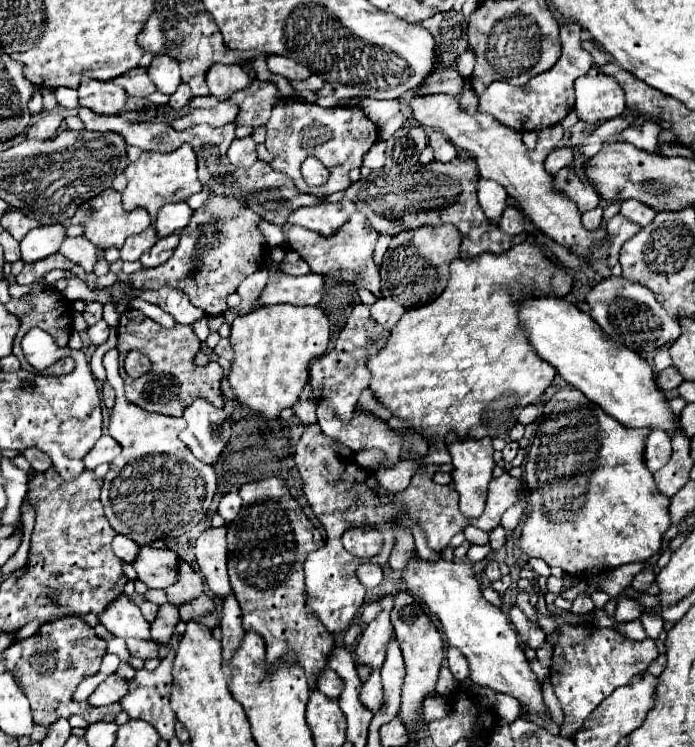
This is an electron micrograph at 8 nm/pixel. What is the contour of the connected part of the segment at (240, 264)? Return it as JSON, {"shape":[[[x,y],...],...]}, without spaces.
{"shape":[[[210,193],[206,205],[194,211],[190,225],[182,229],[180,243],[174,255],[162,265],[152,269],[140,269],[132,275],[120,273],[118,281],[124,281],[140,291],[160,289],[164,285],[182,289],[190,303],[202,309],[208,317],[222,315],[228,309],[226,297],[238,289],[238,285],[264,265],[266,241],[256,229],[260,217],[250,211],[240,199],[218,197]]]}

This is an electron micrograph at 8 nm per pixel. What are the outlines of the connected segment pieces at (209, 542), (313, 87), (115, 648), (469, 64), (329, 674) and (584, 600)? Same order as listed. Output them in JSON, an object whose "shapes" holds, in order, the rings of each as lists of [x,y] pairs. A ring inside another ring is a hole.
{"shapes":[[[[210,527],[196,539],[196,561],[198,567],[210,587],[210,591],[224,599],[232,593],[226,561],[228,561],[228,547],[226,547],[226,527]]],[[[312,75],[310,79],[306,79],[306,81],[298,81],[298,83],[292,83],[298,91],[302,91],[302,89],[310,89],[310,91],[318,91],[322,85],[324,85],[324,81],[318,77],[318,75]]],[[[110,639],[108,641],[108,651],[114,653],[114,655],[118,655],[122,661],[128,661],[128,657],[130,657],[130,653],[128,653],[128,649],[126,649],[126,645],[124,645],[122,639]]],[[[466,51],[458,57],[458,71],[462,77],[470,77],[472,75],[472,69],[474,69],[474,53],[472,51]]],[[[332,669],[322,671],[322,675],[318,677],[318,689],[324,695],[330,695],[330,699],[338,699],[340,695],[340,687],[338,687],[338,675]]],[[[578,595],[578,597],[574,599],[570,611],[572,611],[572,613],[578,613],[578,615],[580,615],[580,613],[584,615],[584,613],[592,613],[594,607],[596,607],[596,605],[594,605],[594,601],[592,601],[588,595]]]]}

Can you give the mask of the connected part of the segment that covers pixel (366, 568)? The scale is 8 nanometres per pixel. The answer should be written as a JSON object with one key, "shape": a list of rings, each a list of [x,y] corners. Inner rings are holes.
{"shape":[[[364,563],[358,567],[358,579],[364,587],[378,587],[382,577],[384,577],[384,567],[380,567],[380,565]]]}

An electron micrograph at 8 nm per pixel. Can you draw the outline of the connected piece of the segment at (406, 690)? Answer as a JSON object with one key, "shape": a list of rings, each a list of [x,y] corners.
{"shape":[[[398,593],[394,597],[394,607],[392,607],[392,625],[394,625],[394,635],[400,643],[404,663],[406,663],[406,679],[402,687],[402,707],[398,717],[404,721],[408,731],[414,731],[416,725],[420,723],[420,709],[422,703],[436,693],[436,681],[438,681],[438,671],[440,663],[444,659],[444,643],[440,637],[440,631],[436,625],[430,621],[430,617],[420,609],[416,599],[408,593]]]}

